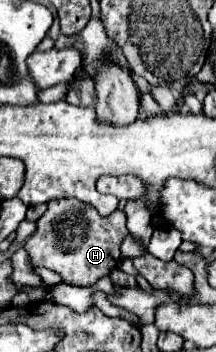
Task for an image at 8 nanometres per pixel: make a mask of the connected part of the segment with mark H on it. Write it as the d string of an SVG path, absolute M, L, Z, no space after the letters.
M55 198L47 202L45 214L37 220L37 230L25 242L25 250L29 252L33 266L45 266L51 272L63 278L63 284L69 286L93 286L101 276L107 276L121 260L121 242L129 236L127 218L123 210L115 210L109 216L101 216L91 204L85 204L77 198Z

